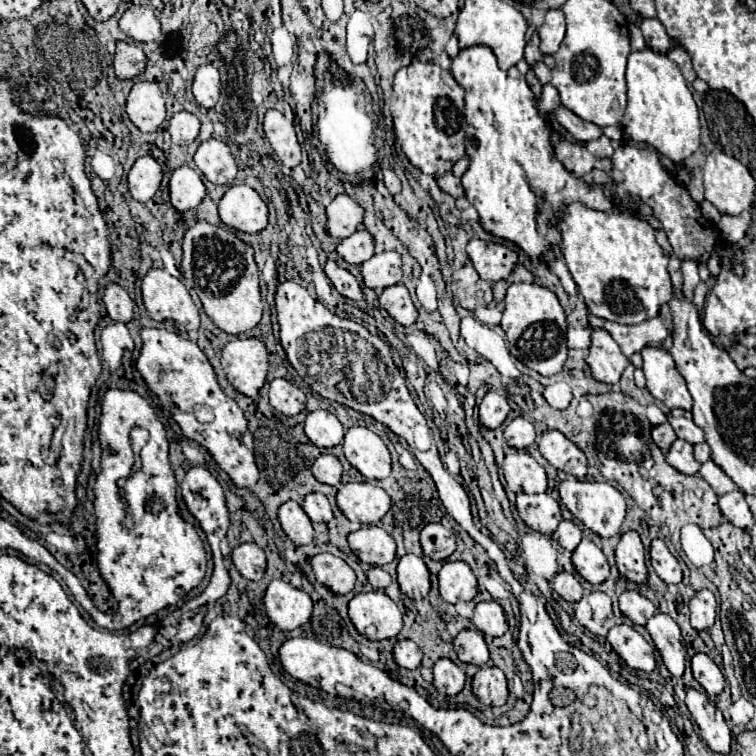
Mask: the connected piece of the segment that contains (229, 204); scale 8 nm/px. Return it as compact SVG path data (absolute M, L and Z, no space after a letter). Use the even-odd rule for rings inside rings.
M231 186L219 202L221 220L241 232L261 232L267 226L267 204L249 186Z

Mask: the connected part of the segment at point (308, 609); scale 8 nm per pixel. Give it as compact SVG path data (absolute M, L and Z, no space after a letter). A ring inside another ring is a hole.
M273 580L265 592L265 610L271 622L281 630L303 626L313 612L313 602L305 590L293 588L289 582Z

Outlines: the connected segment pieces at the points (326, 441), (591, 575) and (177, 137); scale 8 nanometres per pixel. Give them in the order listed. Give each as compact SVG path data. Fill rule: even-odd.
M315 410L307 414L305 434L317 448L333 448L343 442L345 428L329 410Z
M583 538L581 544L573 550L573 564L589 584L601 584L609 578L607 558L589 538Z
M177 112L169 120L171 140L175 144L179 144L179 146L193 144L193 140L199 136L199 130L201 130L201 122L191 112Z

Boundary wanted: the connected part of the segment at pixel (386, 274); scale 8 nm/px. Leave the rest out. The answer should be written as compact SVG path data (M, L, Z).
M385 250L381 254L375 254L373 258L361 264L361 274L365 286L373 290L383 290L387 286L399 284L403 278L401 254L397 254L395 250Z

